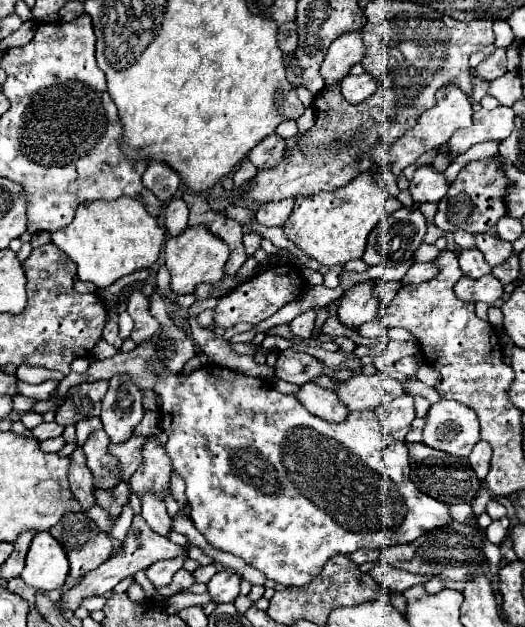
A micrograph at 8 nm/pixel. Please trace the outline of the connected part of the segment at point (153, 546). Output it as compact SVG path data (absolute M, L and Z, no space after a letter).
M135 515L133 517L131 527L127 531L127 537L125 537L125 543L121 547L121 551L117 555L113 555L109 561L105 561L101 567L93 569L91 573L87 573L73 589L65 591L65 595L61 597L61 601L57 603L59 607L71 607L71 611L75 611L79 605L81 605L81 599L85 597L91 597L91 595L103 595L105 591L111 591L121 579L141 571L141 569L147 569L151 563L159 561L159 559L171 559L171 557L177 557L181 555L181 547L167 541L163 535L155 533L153 529L149 529L149 525L145 523L145 519L141 515Z

